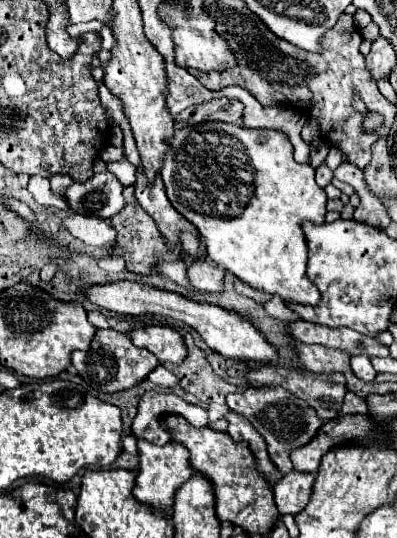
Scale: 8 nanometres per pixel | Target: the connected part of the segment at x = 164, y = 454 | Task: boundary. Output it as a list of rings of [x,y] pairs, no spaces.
[[[137,440],[139,444],[139,474],[135,480],[135,488],[133,488],[133,496],[149,506],[151,510],[163,512],[165,516],[171,516],[171,508],[173,508],[173,498],[177,494],[177,488],[181,488],[181,484],[185,484],[191,476],[191,464],[189,464],[189,450],[179,444],[179,442],[169,442],[167,446],[155,446],[149,444],[145,440]]]

